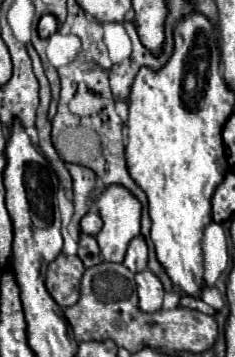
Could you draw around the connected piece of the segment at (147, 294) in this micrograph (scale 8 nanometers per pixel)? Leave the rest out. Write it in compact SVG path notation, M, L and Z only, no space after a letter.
M145 269L145 271L135 275L135 283L137 283L137 295L139 295L137 307L145 313L159 311L161 303L163 303L163 285L161 285L161 281L149 269Z

